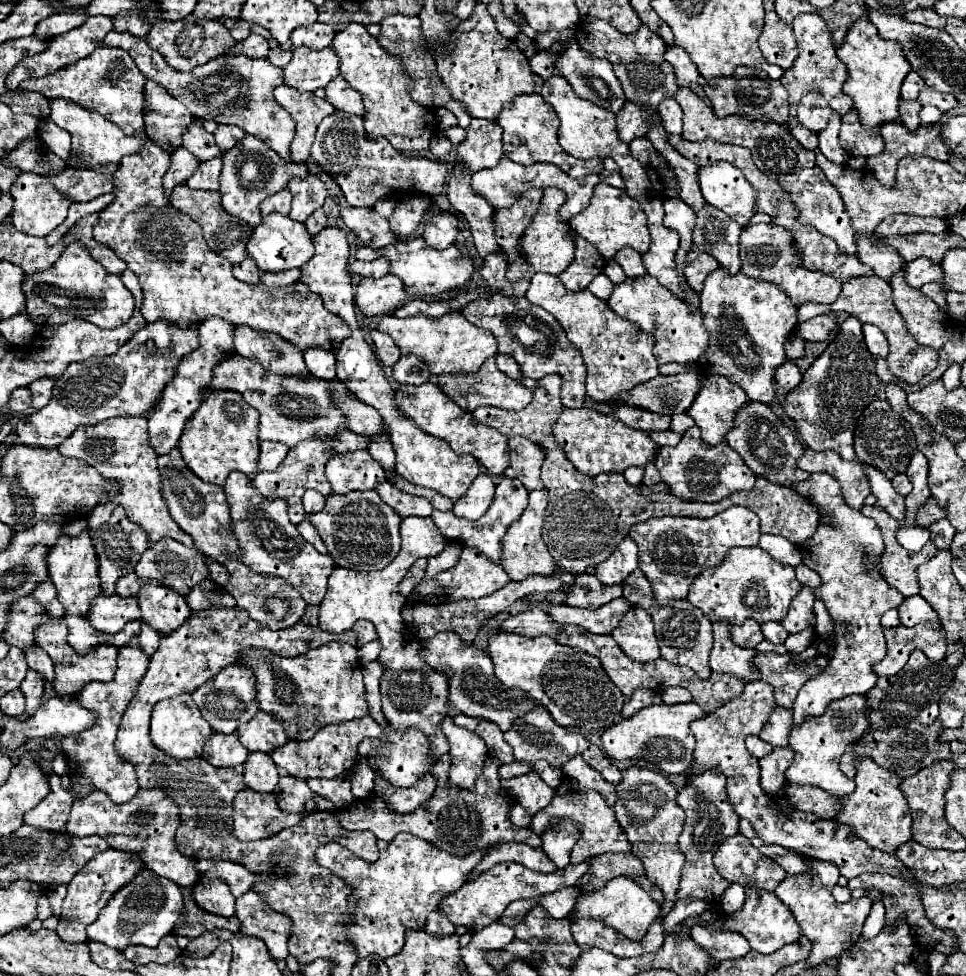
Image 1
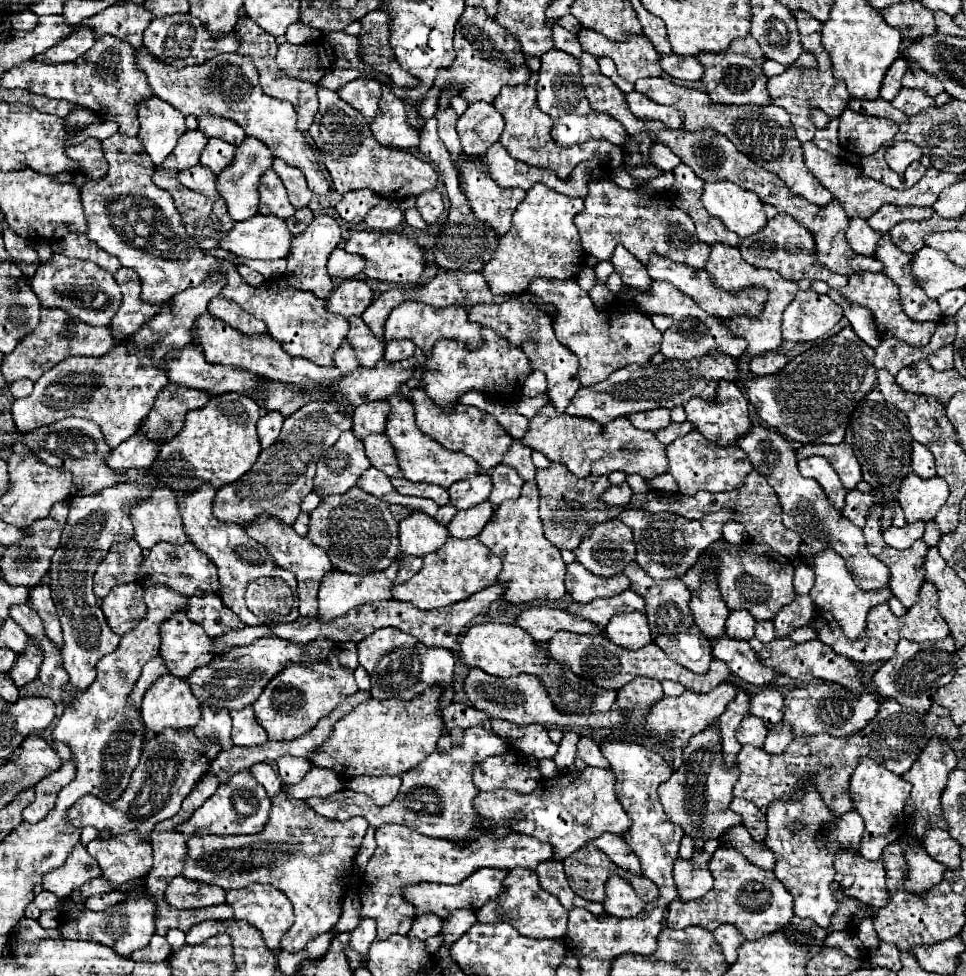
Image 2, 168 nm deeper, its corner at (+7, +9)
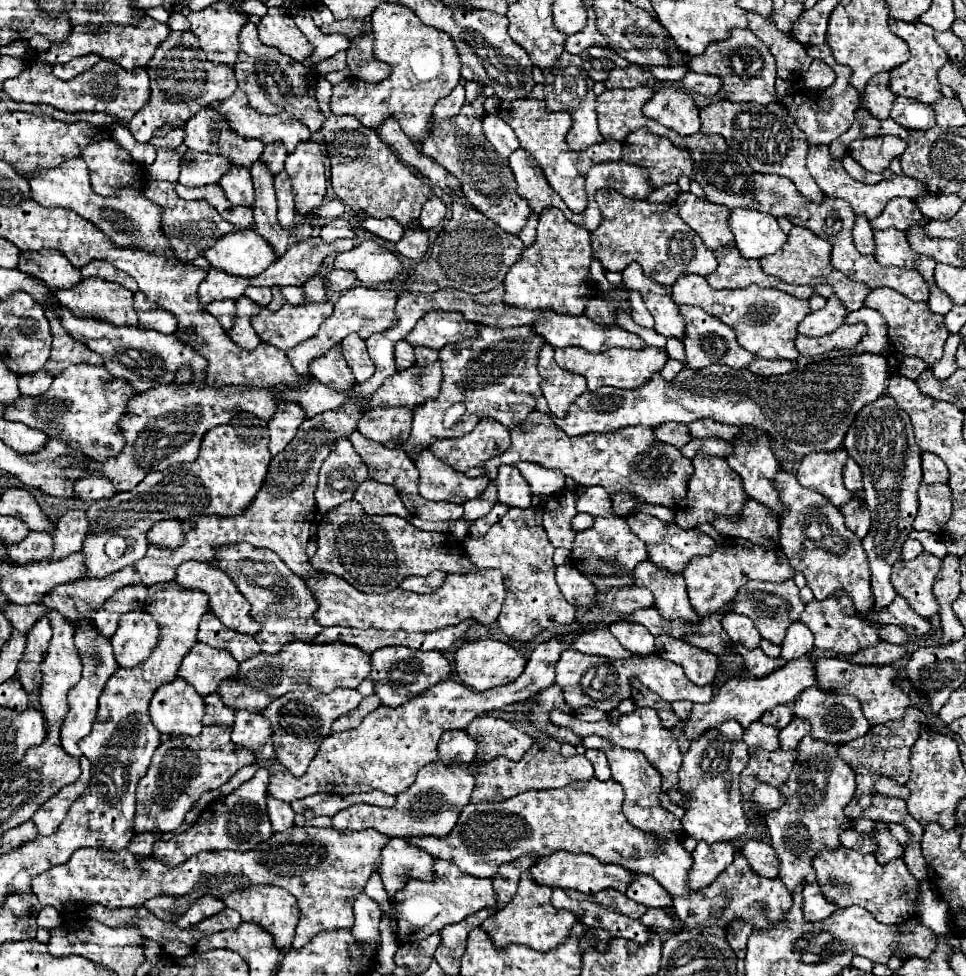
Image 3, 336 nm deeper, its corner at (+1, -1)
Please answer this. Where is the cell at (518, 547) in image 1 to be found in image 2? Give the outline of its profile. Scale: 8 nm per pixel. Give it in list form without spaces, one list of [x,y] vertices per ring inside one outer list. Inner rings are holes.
[[[528,481],[522,487],[522,495],[518,501],[502,503],[492,519],[484,525],[484,531],[478,539],[504,563],[504,571],[500,573],[500,581],[506,583],[504,599],[510,603],[526,603],[534,599],[560,599],[566,593],[566,563],[560,557],[560,551],[546,541],[542,531],[542,521],[538,515],[540,493],[536,481]]]

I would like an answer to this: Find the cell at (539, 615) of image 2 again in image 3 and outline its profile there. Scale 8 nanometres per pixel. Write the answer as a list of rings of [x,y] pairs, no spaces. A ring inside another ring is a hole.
[[[596,629],[596,633],[582,633],[580,637],[576,637],[576,645],[572,645],[572,649],[588,655],[602,655],[612,661],[630,657],[630,653],[616,641],[616,637],[612,637],[608,629]]]

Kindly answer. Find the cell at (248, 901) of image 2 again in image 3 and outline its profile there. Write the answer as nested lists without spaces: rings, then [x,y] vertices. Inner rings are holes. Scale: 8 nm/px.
[[[254,885],[254,887],[246,887],[246,889],[236,889],[232,893],[228,893],[226,897],[222,897],[222,903],[228,909],[234,909],[242,915],[242,921],[252,921],[262,925],[268,933],[272,933],[272,937],[276,939],[276,945],[280,949],[290,947],[292,939],[294,939],[294,929],[298,925],[298,901],[294,895],[290,895],[288,891],[280,889],[280,887],[268,887],[268,885]]]

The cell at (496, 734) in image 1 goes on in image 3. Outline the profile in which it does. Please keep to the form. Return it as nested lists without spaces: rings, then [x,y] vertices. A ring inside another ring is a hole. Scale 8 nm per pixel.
[[[464,731],[444,733],[444,737],[440,737],[438,759],[444,761],[444,765],[452,765],[452,761],[470,763],[474,759],[474,753],[476,753],[476,745],[472,745],[472,741],[464,737]]]

